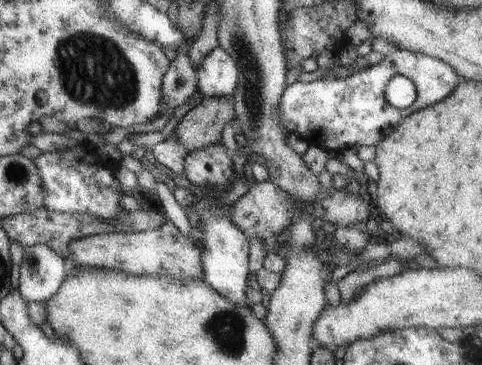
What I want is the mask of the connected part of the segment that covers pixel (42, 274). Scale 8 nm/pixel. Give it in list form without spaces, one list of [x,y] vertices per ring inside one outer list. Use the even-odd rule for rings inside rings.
[[[45,244],[25,246],[19,266],[17,291],[26,301],[50,298],[68,272],[68,264]]]

